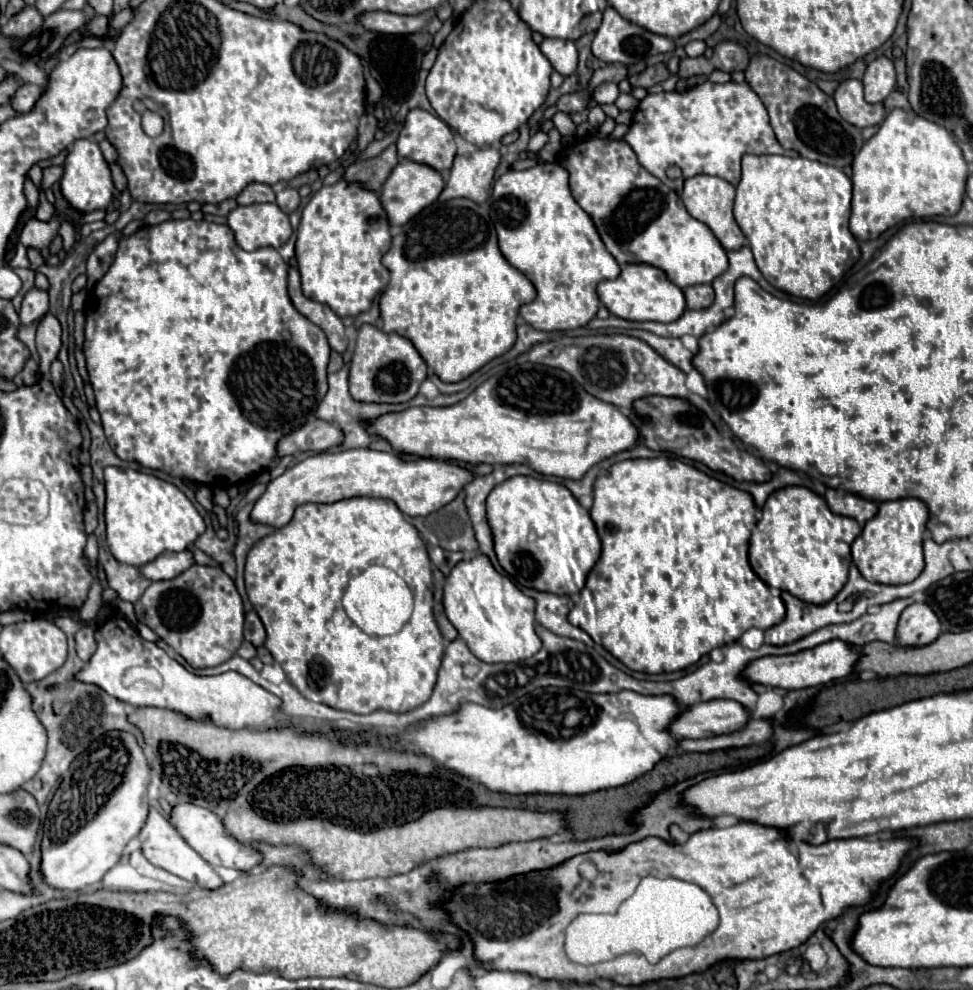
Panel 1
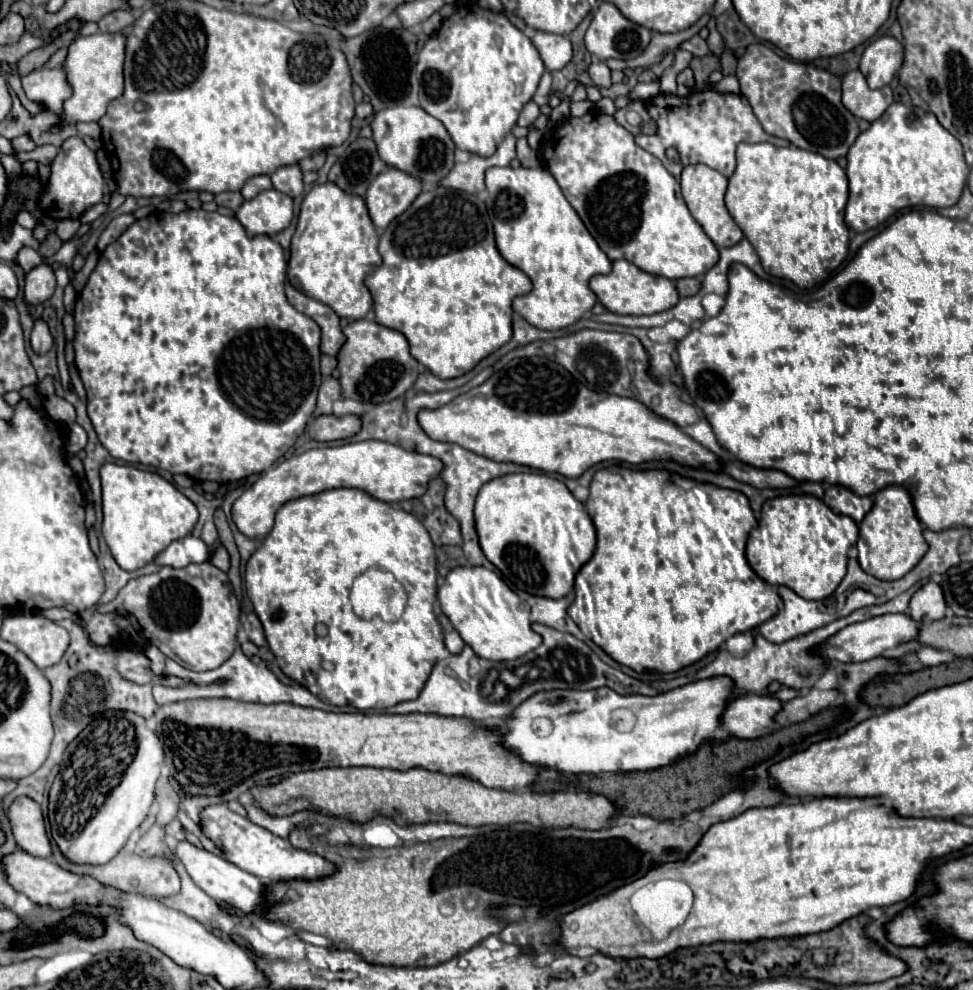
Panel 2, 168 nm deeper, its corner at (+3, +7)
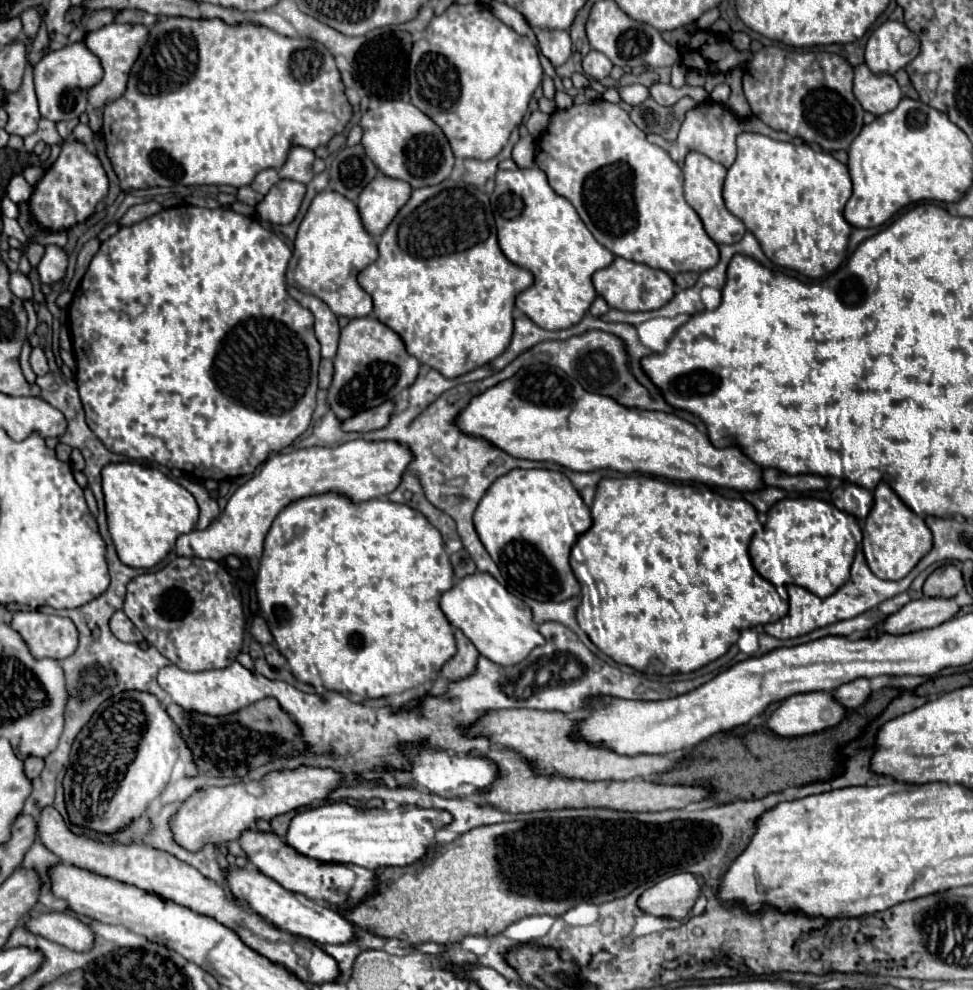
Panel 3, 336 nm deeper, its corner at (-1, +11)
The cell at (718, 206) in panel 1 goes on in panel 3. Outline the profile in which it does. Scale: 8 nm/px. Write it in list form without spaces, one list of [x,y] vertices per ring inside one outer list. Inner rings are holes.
[[[689,153],[683,165],[683,175],[685,175],[685,199],[695,209],[695,213],[701,217],[709,237],[717,245],[741,241],[745,235],[745,225],[741,219],[731,215],[723,203],[723,183],[725,183],[727,169],[717,161],[711,161],[707,155]]]

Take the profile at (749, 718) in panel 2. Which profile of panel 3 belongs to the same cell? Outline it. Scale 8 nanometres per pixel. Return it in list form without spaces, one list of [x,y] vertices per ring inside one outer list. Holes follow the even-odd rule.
[[[815,691],[815,693],[797,693],[779,703],[779,709],[775,709],[767,719],[765,727],[781,737],[795,737],[795,735],[809,735],[819,733],[827,727],[837,725],[845,715],[845,707],[841,707],[837,701],[833,701],[831,693]]]

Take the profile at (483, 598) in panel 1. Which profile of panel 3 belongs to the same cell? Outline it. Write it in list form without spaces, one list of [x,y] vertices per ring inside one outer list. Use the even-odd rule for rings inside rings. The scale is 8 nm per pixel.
[[[473,573],[457,579],[455,585],[441,595],[441,609],[449,623],[459,627],[477,651],[497,665],[515,665],[545,643],[545,637],[537,631],[531,609],[489,573]]]

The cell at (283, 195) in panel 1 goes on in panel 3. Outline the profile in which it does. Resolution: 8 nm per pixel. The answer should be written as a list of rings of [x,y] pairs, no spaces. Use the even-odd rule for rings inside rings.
[[[293,147],[289,151],[285,165],[279,169],[279,177],[307,185],[313,179],[313,171],[311,171],[313,161],[315,161],[315,153],[311,149]]]

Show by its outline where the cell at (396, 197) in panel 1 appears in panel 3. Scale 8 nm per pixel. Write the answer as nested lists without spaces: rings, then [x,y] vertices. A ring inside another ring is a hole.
[[[379,173],[365,191],[361,191],[357,203],[365,229],[375,237],[381,235],[397,211],[407,203],[411,191],[409,183]]]

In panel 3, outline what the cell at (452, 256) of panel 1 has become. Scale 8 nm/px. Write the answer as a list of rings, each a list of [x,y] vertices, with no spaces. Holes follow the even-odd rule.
[[[445,179],[445,183],[439,183],[437,187],[421,187],[421,189],[415,189],[411,193],[409,201],[399,209],[397,217],[391,221],[391,225],[379,237],[379,259],[361,271],[359,285],[373,297],[373,311],[375,311],[377,319],[381,323],[385,323],[387,327],[391,327],[403,339],[407,351],[413,357],[417,357],[421,363],[425,363],[425,365],[433,367],[435,371],[439,371],[443,377],[453,379],[453,377],[465,375],[465,373],[469,373],[469,371],[485,365],[485,363],[493,361],[497,355],[501,355],[509,347],[511,335],[513,335],[513,307],[515,307],[515,297],[521,291],[525,291],[527,287],[533,285],[533,275],[527,269],[521,269],[515,263],[511,263],[503,255],[503,251],[499,249],[495,221],[493,221],[493,213],[491,213],[491,205],[489,205],[489,197],[481,189],[477,189],[473,185],[467,185],[463,181]]]

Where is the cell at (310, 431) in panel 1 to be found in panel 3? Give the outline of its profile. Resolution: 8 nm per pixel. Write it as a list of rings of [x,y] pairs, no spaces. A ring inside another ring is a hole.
[[[385,401],[379,407],[361,411],[345,421],[341,421],[341,429],[343,431],[373,431],[373,429],[381,429],[389,423],[391,417],[391,409],[393,409],[393,401]]]

